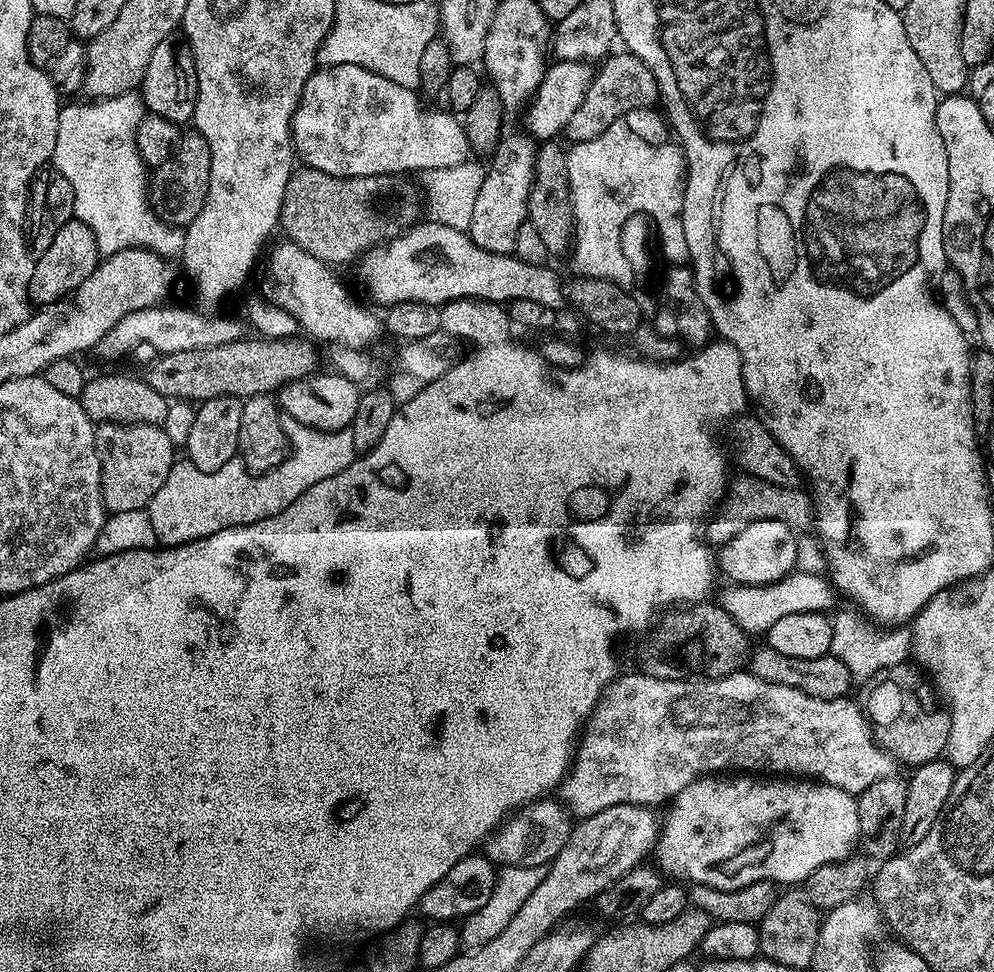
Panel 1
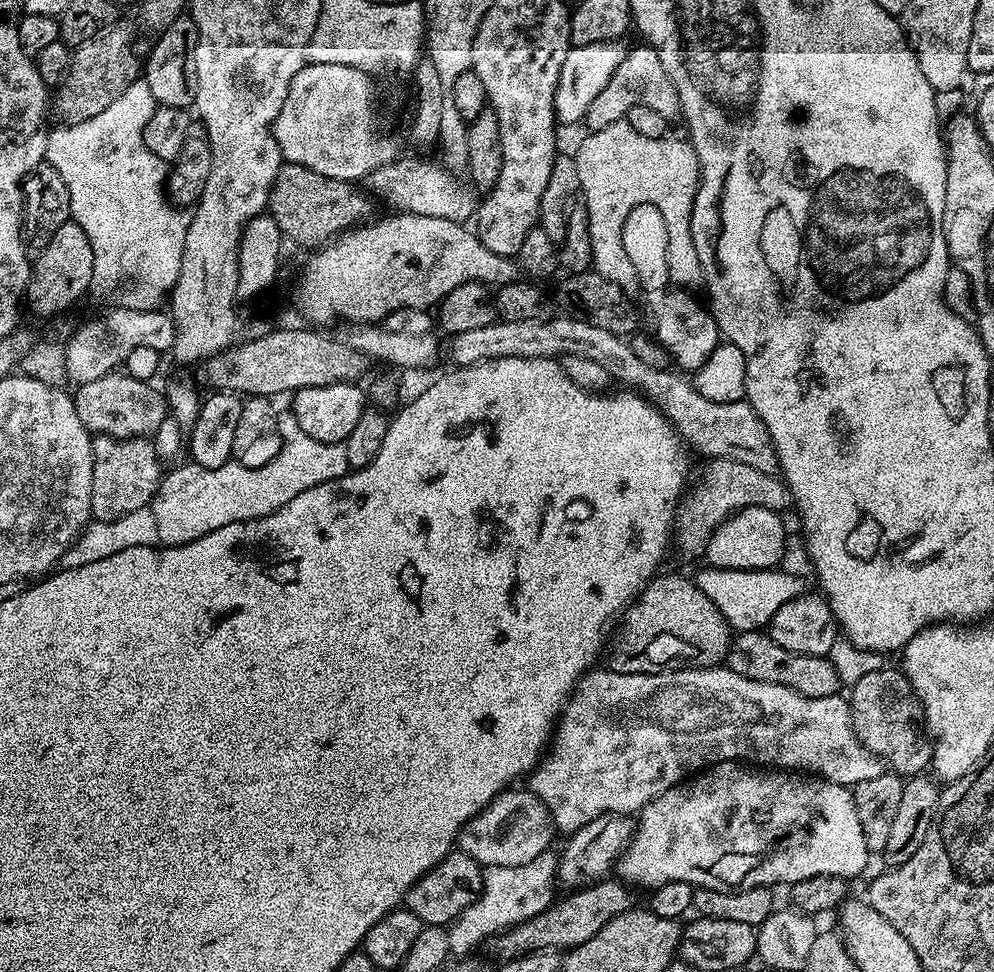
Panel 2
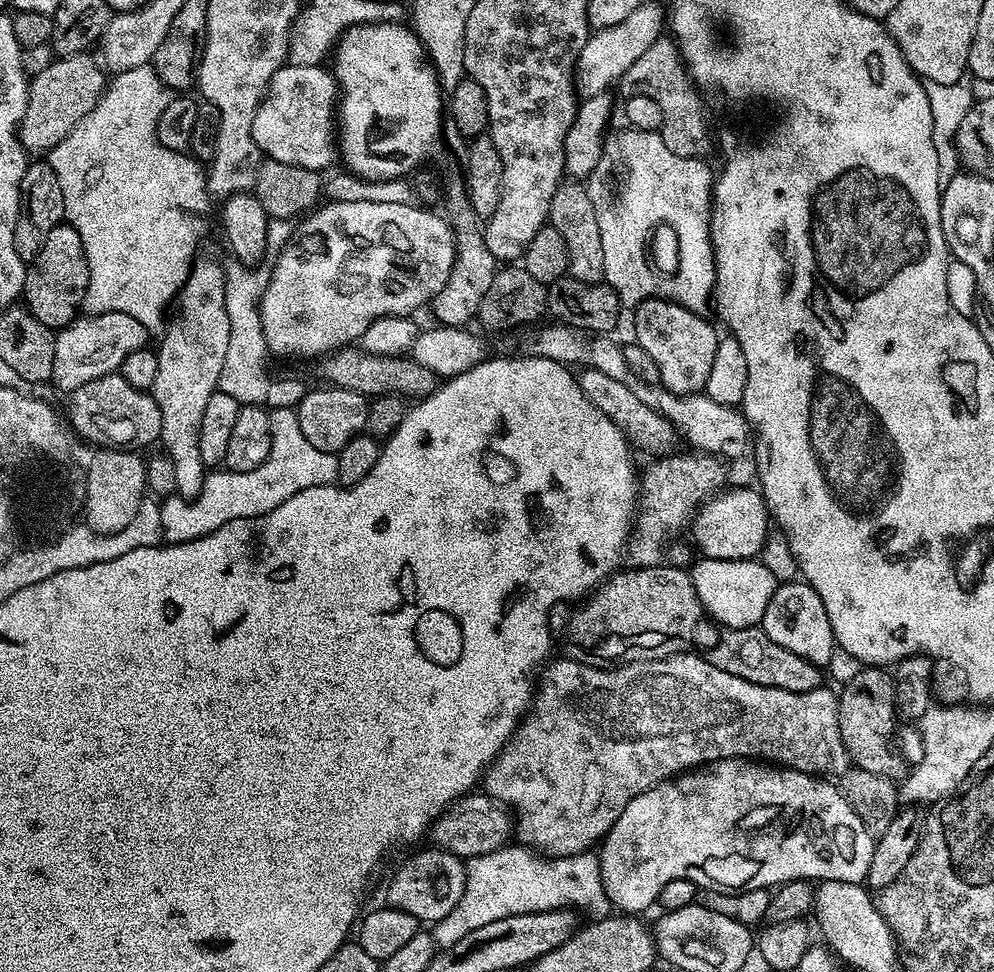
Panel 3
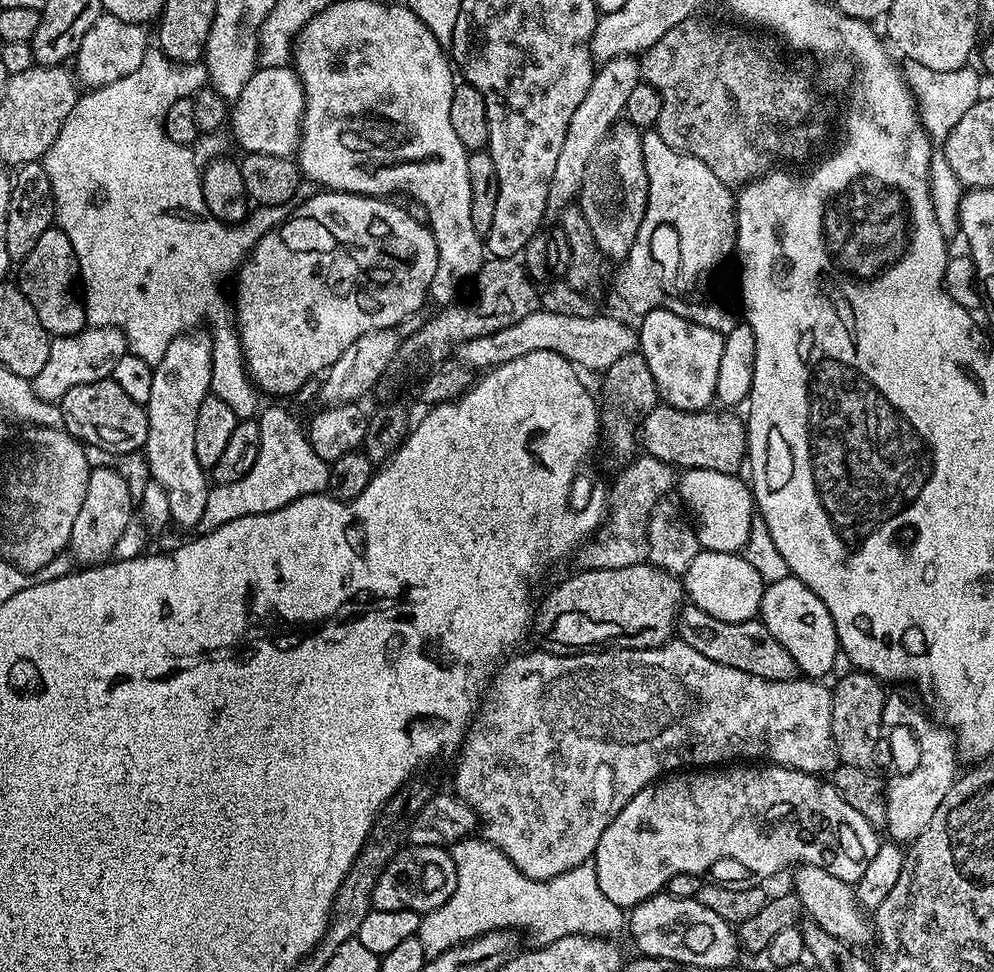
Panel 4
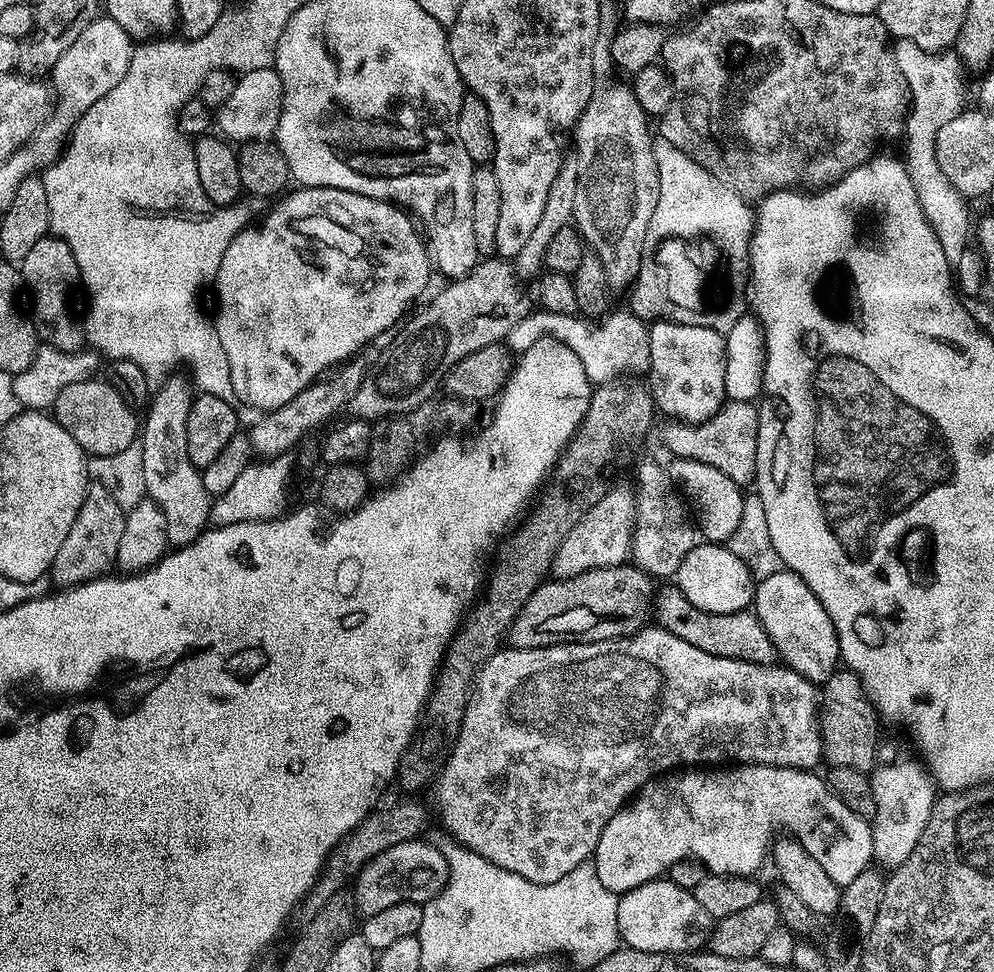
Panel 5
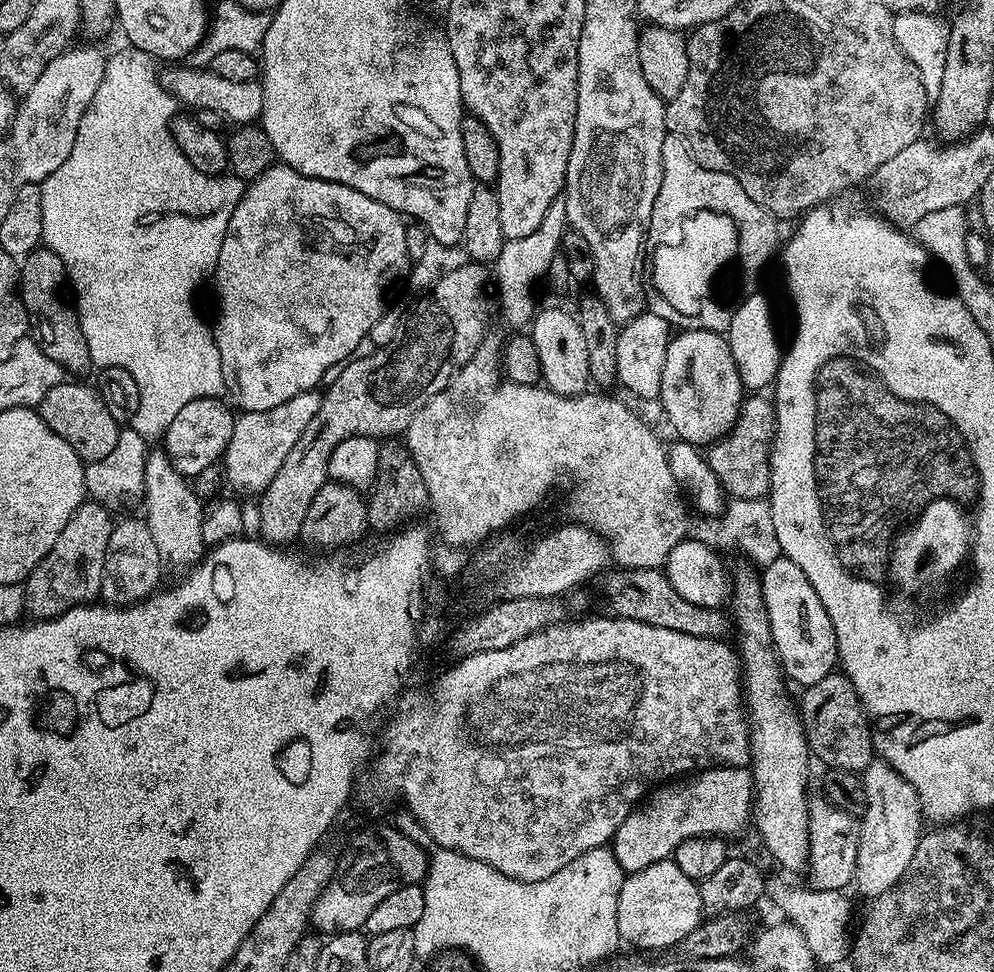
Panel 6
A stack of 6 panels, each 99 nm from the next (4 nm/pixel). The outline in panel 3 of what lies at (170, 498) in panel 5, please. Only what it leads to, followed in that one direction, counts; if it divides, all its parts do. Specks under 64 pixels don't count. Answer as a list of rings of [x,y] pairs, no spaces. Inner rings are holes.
[[[197,259],[192,265],[184,287],[180,289],[178,305],[180,309],[176,317],[167,325],[168,333],[164,336],[160,348],[156,352],[158,358],[158,378],[154,378],[154,386],[150,389],[162,412],[162,430],[159,443],[164,444],[163,451],[174,466],[175,495],[190,501],[200,493],[204,485],[206,469],[202,462],[202,454],[198,454],[198,426],[202,426],[202,410],[206,410],[206,401],[210,394],[218,391],[224,374],[226,362],[226,346],[230,342],[230,318],[224,309],[224,289],[226,275],[216,260]]]

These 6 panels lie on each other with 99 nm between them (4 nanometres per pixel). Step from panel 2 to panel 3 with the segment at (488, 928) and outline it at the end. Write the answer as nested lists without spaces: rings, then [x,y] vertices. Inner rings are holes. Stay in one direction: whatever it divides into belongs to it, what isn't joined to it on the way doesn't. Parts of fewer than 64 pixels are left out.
[[[505,846],[490,854],[471,857],[464,873],[466,886],[458,906],[446,914],[446,918],[435,921],[431,929],[437,949],[443,950],[462,942],[466,934],[498,922],[498,918],[510,918],[514,914],[548,912],[567,908],[589,912],[589,917],[603,918],[609,915],[608,895],[602,886],[600,857],[595,851],[581,852],[578,856],[545,858],[523,846]]]

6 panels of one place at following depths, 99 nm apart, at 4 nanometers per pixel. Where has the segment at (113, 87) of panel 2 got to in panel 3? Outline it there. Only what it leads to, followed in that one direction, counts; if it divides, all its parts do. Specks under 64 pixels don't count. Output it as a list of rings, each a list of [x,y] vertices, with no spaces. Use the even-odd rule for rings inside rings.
[[[88,54],[61,56],[53,59],[46,70],[31,77],[26,114],[20,119],[18,129],[20,141],[29,153],[44,154],[58,146],[58,142],[62,142],[66,134],[76,129],[81,118],[94,110],[94,106],[104,95],[106,72],[93,57],[92,60]]]

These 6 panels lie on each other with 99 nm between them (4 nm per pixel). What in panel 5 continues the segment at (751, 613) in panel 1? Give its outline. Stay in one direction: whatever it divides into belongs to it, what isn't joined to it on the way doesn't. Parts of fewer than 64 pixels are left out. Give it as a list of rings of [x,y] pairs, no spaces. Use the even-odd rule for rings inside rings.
[[[700,542],[682,558],[674,583],[677,588],[698,606],[710,614],[734,614],[745,611],[754,600],[754,577],[743,561],[728,546],[720,542]]]

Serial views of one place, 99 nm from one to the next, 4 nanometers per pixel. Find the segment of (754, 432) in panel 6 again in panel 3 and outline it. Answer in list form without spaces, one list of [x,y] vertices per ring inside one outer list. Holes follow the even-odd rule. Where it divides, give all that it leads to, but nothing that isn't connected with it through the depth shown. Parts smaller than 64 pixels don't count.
[[[584,368],[581,373],[578,379],[582,394],[586,394],[586,398],[592,405],[602,410],[606,418],[613,420],[623,430],[633,449],[641,448],[644,452],[653,452],[652,456],[656,458],[664,458],[677,451],[678,431],[676,426],[658,410],[650,410],[646,402],[642,402],[633,394],[631,387],[625,381],[610,378],[610,374],[602,374],[602,370],[593,368]]]

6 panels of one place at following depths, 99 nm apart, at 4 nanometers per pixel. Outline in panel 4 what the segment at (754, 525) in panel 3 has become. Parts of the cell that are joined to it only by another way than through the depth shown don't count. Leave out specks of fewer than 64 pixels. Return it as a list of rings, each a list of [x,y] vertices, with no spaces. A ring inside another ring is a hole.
[[[689,468],[678,476],[678,493],[692,511],[696,537],[705,552],[743,553],[751,534],[754,519],[752,490],[740,481],[739,475],[718,470]]]

